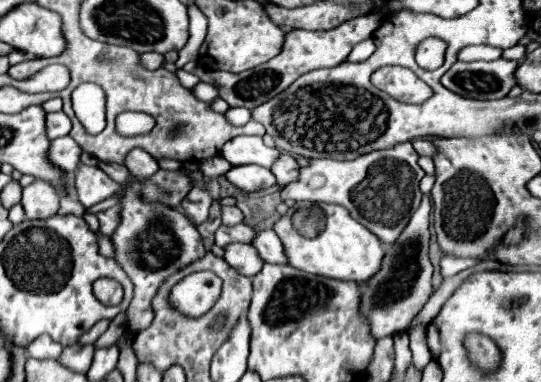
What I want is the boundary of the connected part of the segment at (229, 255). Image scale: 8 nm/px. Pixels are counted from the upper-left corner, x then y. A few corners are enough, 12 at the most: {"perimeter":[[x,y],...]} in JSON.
{"perimeter":[[228,244],[224,260],[244,276],[264,264],[250,244]]}

